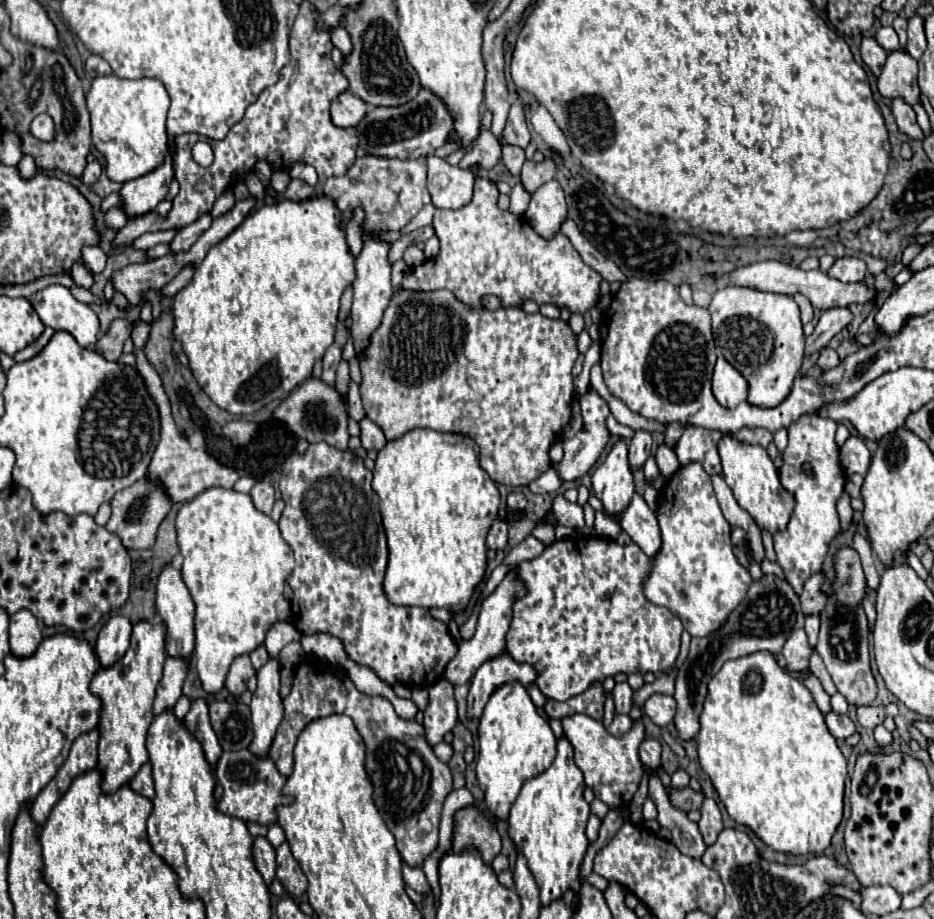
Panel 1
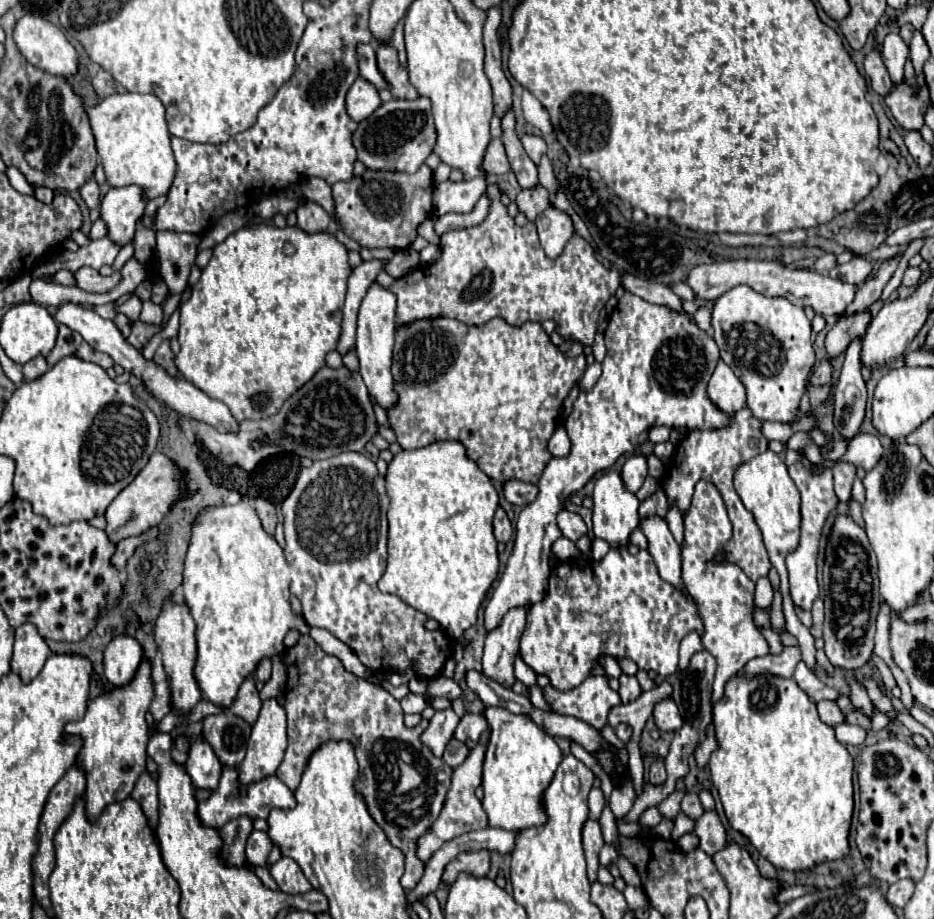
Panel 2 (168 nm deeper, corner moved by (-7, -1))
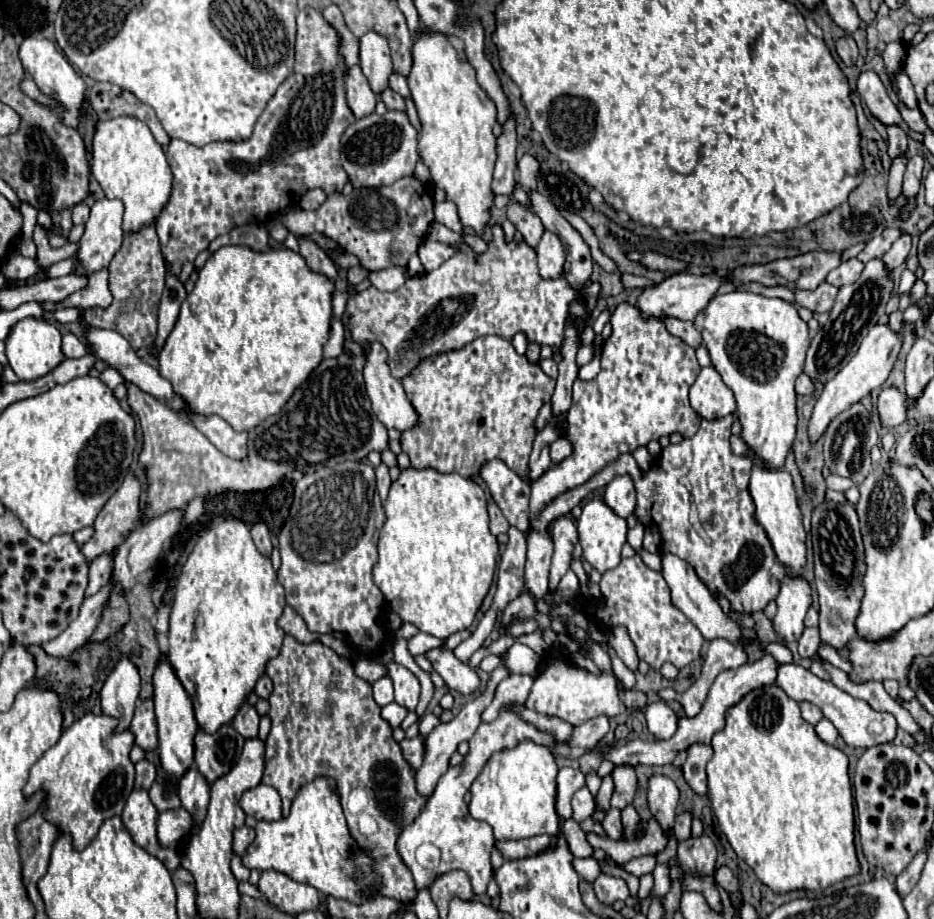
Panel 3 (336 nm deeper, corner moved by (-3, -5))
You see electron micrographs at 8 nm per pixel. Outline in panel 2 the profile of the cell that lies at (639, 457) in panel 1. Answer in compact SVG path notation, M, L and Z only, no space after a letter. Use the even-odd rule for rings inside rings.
M630 455L622 467L622 475L624 475L624 485L628 487L628 491L636 493L648 475L646 455Z

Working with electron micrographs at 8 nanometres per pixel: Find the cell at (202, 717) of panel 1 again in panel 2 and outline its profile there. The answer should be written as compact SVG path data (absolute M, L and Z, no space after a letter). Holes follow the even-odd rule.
M200 735L192 747L190 747L190 755L186 761L186 771L192 777L194 787L200 789L216 789L218 781L220 781L220 773L222 773L222 763L216 757L214 749L210 747L210 743Z

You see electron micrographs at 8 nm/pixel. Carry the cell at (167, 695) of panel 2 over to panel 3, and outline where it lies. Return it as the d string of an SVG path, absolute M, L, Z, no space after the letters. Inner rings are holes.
M142 701L136 707L134 719L130 723L130 731L134 735L134 743L144 751L154 751L158 747L158 731L156 731L156 715L154 701Z

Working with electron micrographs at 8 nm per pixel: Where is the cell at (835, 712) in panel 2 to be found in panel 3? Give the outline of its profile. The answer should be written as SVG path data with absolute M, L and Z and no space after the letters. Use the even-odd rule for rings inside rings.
M800 701L798 705L800 705L800 711L802 711L802 717L804 717L808 723L812 723L812 725L816 725L816 723L824 717L822 711L820 711L816 705L808 703L808 701Z

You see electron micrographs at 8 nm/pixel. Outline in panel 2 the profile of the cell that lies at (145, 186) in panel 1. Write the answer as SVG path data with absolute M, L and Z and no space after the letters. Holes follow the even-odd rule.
M140 185L110 189L100 203L102 219L108 225L110 239L120 245L130 243L136 233L136 223L146 211L146 205L146 189Z

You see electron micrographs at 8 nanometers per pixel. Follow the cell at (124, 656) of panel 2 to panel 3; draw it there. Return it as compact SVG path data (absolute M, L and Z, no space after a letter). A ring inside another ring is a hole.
M120 659L114 671L108 675L100 691L100 707L108 717L118 719L114 733L122 733L130 727L136 699L140 693L140 675L130 659Z

